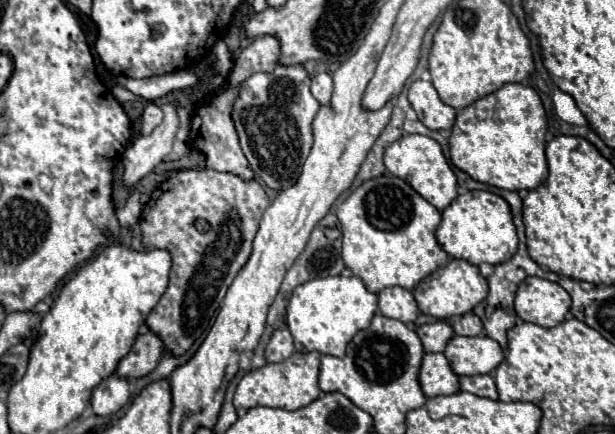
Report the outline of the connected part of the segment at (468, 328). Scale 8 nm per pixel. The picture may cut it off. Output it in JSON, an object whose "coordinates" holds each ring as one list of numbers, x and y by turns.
{"coordinates":[[464,313,452,327,454,327,456,335,468,335,468,337,480,335,484,331,482,321,480,321,480,317,476,313]]}

